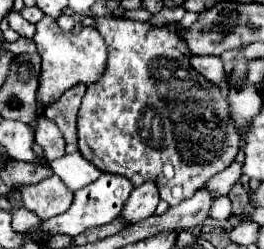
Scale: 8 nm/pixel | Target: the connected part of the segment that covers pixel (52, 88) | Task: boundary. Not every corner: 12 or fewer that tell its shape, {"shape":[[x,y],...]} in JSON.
{"shape":[[43,16],[33,38],[43,58],[43,106],[107,64],[105,40],[83,26],[65,36]]}

